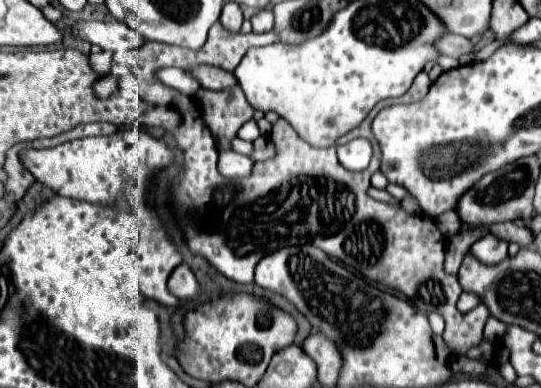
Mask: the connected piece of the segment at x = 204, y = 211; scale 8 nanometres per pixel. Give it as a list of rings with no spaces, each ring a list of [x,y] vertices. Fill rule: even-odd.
[[[217,21],[217,25],[209,29],[207,43],[201,49],[193,51],[179,45],[147,41],[139,49],[127,51],[123,56],[113,56],[115,63],[126,65],[119,75],[113,75],[120,89],[122,76],[135,74],[141,83],[142,99],[161,105],[175,105],[181,113],[181,123],[173,135],[177,145],[185,151],[185,169],[173,187],[173,203],[181,205],[181,219],[185,221],[189,249],[205,257],[227,279],[235,283],[253,283],[253,269],[267,253],[287,245],[315,245],[329,257],[361,269],[367,279],[401,291],[421,313],[437,311],[443,315],[447,325],[445,345],[453,355],[465,355],[481,343],[489,311],[485,307],[477,307],[477,311],[469,313],[457,311],[455,303],[463,289],[457,279],[443,271],[443,233],[431,217],[409,215],[367,195],[369,177],[381,165],[381,149],[377,141],[373,143],[371,165],[361,173],[353,173],[341,167],[335,147],[313,149],[297,137],[295,129],[285,119],[279,119],[271,131],[271,139],[277,145],[277,157],[273,161],[255,163],[253,175],[245,177],[243,185],[239,185],[239,181],[227,179],[217,171],[217,145],[201,121],[195,99],[165,87],[155,77],[159,67],[189,69],[199,63],[235,71],[247,49],[269,43],[277,43],[277,35],[273,31],[261,35],[229,33]],[[347,239],[353,241],[353,249],[345,247]]]

